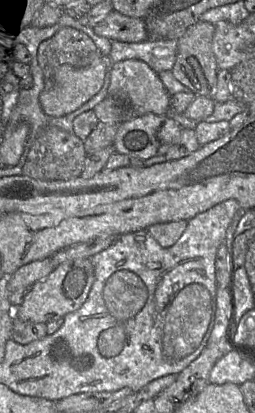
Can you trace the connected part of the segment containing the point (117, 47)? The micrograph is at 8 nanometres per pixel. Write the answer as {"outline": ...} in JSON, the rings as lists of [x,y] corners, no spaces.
{"outline":[[[146,39],[138,43],[111,41],[111,51],[106,57],[111,63],[128,59],[138,59],[147,63],[155,72],[171,71],[176,59],[177,39]]]}

